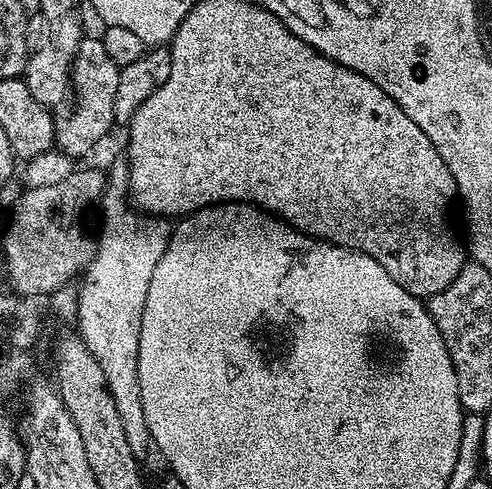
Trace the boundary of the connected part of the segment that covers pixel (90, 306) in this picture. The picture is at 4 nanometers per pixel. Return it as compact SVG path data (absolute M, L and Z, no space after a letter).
M120 165L120 168L116 171L116 176L111 176L111 179L107 182L106 192L102 197L102 207L104 203L104 224L100 227L100 235L98 231L98 238L96 242L96 256L93 257L92 263L88 266L87 271L83 272L82 280L84 284L79 284L78 290L80 292L80 300L78 301L78 313L76 319L80 328L78 328L78 334L81 339L84 340L84 344L90 349L90 353L94 355L98 361L98 365L102 365L102 373L106 373L106 385L110 389L110 393L114 397L114 405L118 408L118 417L122 420L122 426L126 432L126 442L130 444L130 449L138 457L144 457L147 453L148 447L150 451L150 444L152 438L150 437L150 429L146 425L146 413L142 413L142 385L138 381L138 337L142 333L142 309L146 309L146 293L150 290L150 277L154 277L154 269L158 265L158 261L162 261L162 253L166 253L166 245L168 240L172 238L173 228L167 227L165 220L160 217L145 217L139 210L133 209L130 206L130 188L128 185L128 168L127 166Z

